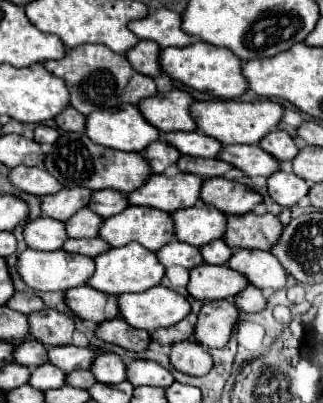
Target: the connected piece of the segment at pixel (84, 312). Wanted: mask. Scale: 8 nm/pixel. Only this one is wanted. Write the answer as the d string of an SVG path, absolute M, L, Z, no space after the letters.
M80 285L66 291L64 301L76 317L86 321L102 323L118 317L116 297L104 297L104 293L96 293L96 289L88 289L88 285Z

